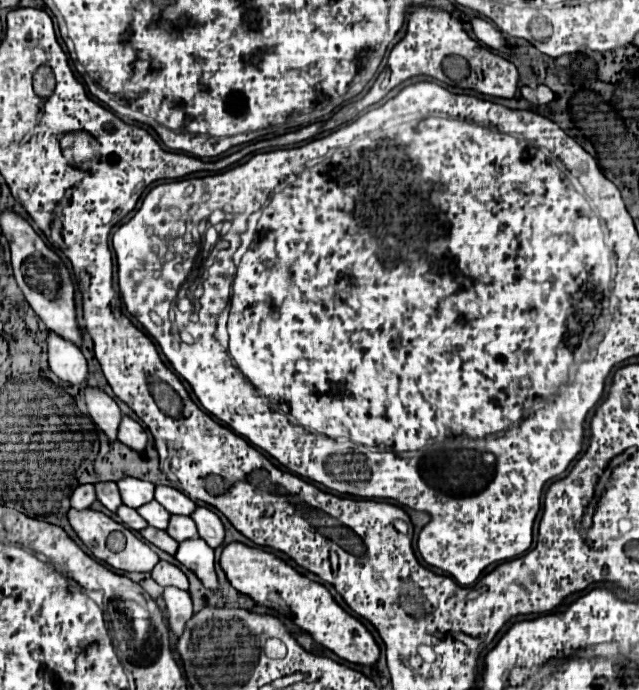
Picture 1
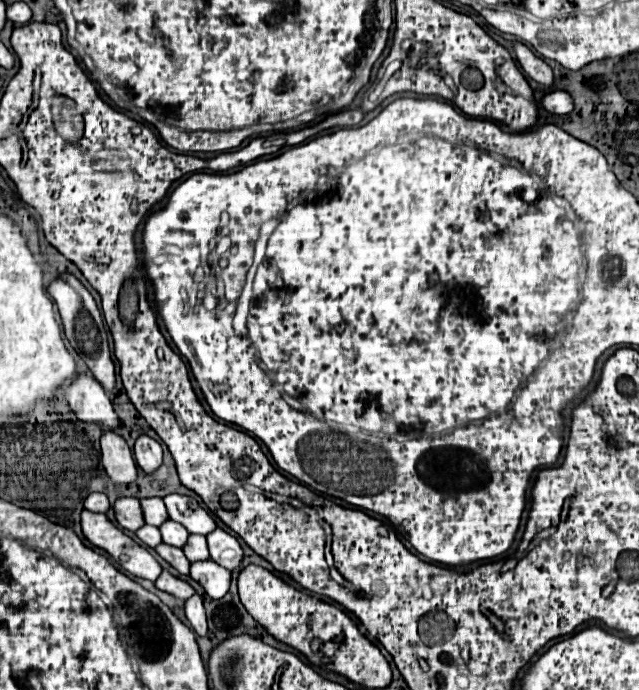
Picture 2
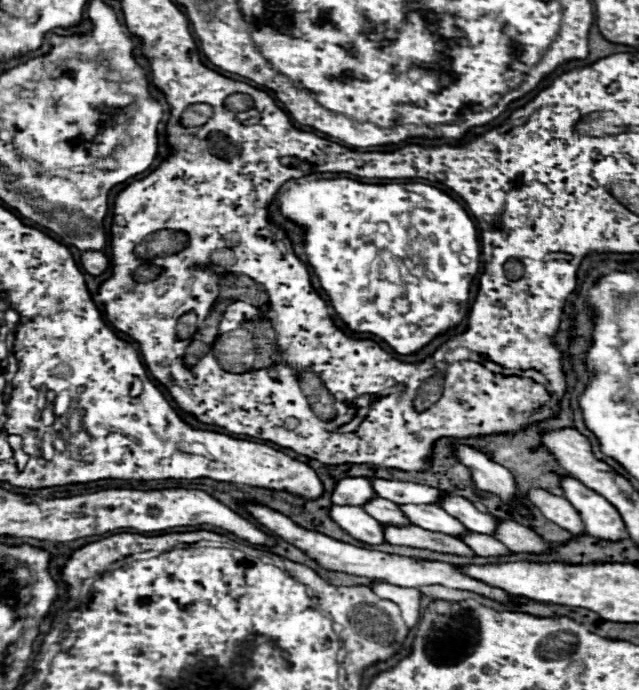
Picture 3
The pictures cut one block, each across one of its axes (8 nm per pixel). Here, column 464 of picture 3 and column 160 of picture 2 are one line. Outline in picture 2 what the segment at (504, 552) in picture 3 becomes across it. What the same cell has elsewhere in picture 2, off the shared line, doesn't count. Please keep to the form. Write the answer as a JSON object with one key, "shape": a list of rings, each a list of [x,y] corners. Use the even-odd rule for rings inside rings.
{"shape":[[[144,524],[142,530],[140,530],[136,536],[138,536],[144,544],[148,544],[150,548],[156,548],[156,546],[162,542],[162,538],[160,538],[160,530],[154,528],[154,526],[148,526],[148,524]]]}

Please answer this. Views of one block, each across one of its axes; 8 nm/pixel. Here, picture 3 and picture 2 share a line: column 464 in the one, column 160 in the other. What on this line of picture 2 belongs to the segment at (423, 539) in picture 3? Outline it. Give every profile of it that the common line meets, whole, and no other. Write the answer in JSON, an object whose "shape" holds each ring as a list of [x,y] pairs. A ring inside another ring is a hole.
{"shape":[[[160,544],[160,546],[156,546],[156,552],[158,552],[172,568],[176,568],[180,574],[190,574],[190,562],[188,562],[188,558],[184,556],[182,548],[170,548],[168,544]]]}

